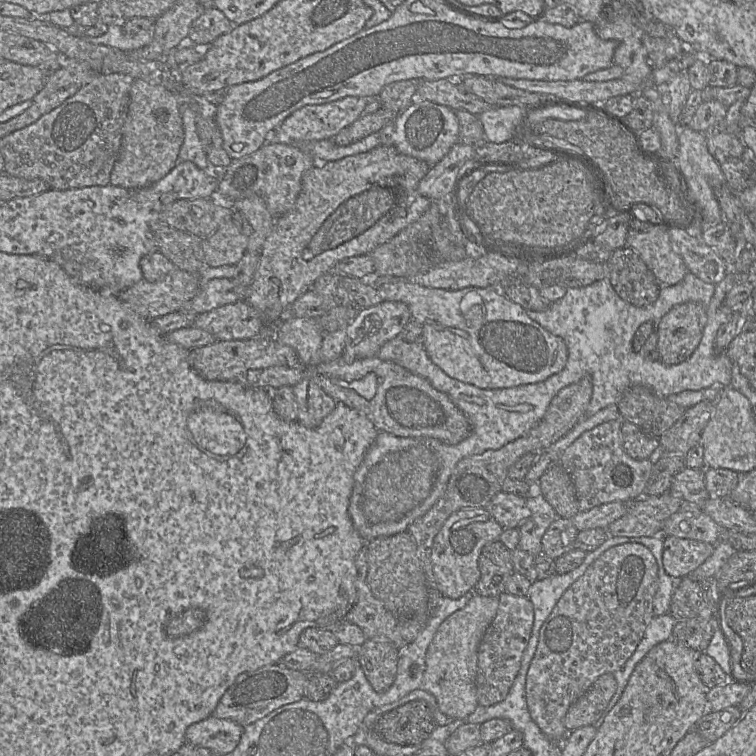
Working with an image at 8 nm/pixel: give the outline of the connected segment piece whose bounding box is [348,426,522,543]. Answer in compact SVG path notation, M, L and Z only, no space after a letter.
M481 426L472 429L466 440L455 445L446 444L430 437L399 437L386 432L379 432L354 474L354 484L349 499L348 513L350 519L363 540L368 543L377 537L392 536L407 531L416 519L425 515L444 495L448 481L461 459L482 454L488 450L498 450L522 437L519 435L514 439L504 439L494 445L499 447L487 447L483 444L488 441L489 432L492 432L493 429L489 428L486 432L483 431L484 427Z

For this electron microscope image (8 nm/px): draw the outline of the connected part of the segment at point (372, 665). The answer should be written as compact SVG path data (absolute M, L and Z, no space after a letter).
M366 639L358 648L358 665L377 693L386 692L397 674L399 649L388 640Z

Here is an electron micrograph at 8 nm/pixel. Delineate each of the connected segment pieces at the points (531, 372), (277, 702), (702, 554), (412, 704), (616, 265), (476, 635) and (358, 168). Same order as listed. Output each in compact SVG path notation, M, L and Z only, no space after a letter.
M408 282L378 288L383 301L405 303L422 327L422 342L431 361L448 376L481 389L512 388L546 380L567 363L565 341L533 321L524 308L495 288L450 291Z
M272 664L240 674L219 700L212 716L232 720L243 727L272 711L304 698L309 673Z
M664 536L662 562L673 579L684 578L703 564L714 551L714 545L674 536Z
M413 700L377 719L374 732L385 742L413 746L427 739L437 726L429 704Z
M625 246L614 251L607 264L610 283L621 299L636 307L657 300L661 285L633 249Z
M474 594L463 609L454 612L441 623L427 649L426 669L420 688L431 693L440 711L454 720L466 720L478 706L478 649L496 616L498 605L499 597Z
M379 145L368 152L315 164L305 171L293 207L274 220L261 249L248 295L244 299L258 312L266 330L271 332L273 329L275 335L289 306L310 290L316 279L329 272L334 265L350 257L370 254L418 220L432 203L418 192L419 182L429 169L430 166L424 161L401 154L393 147Z

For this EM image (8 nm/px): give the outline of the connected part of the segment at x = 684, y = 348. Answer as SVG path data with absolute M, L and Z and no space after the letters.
M688 302L675 305L658 323L657 348L667 365L687 360L698 347L707 323L706 307Z

